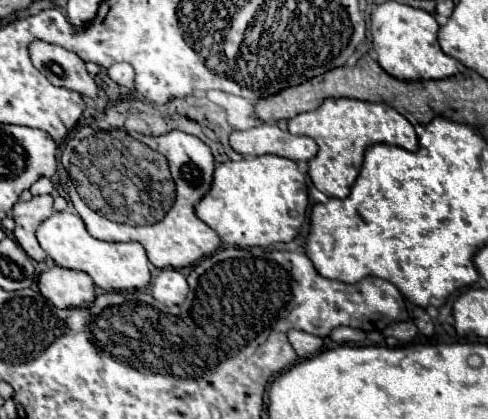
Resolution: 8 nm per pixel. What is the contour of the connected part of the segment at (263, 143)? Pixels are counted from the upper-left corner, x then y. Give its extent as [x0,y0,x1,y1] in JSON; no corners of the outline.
[230,124,318,160]

